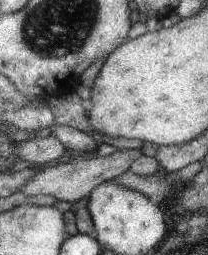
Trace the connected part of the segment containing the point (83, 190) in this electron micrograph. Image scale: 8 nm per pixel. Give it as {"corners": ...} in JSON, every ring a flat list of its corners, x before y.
{"corners":[[117,150,108,156,83,156,74,161,65,161,54,165,44,167,40,173,36,173,26,185,20,187,19,191,28,197,34,195,52,195,56,199,68,201,74,204,84,197,90,196,90,193,100,185,109,180,116,179,132,169,132,164,143,156,143,152,138,150]]}

